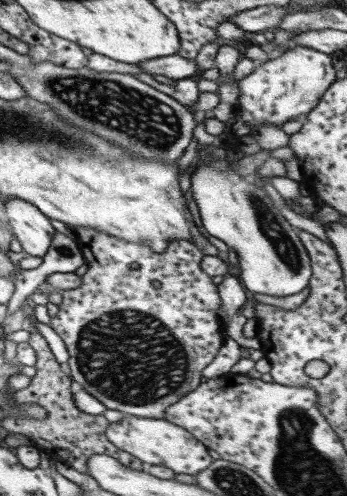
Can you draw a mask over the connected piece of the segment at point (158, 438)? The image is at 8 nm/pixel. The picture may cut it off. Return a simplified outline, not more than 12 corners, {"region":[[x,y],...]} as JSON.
{"region":[[126,415],[108,440],[143,463],[192,474],[212,464],[192,433]]}

